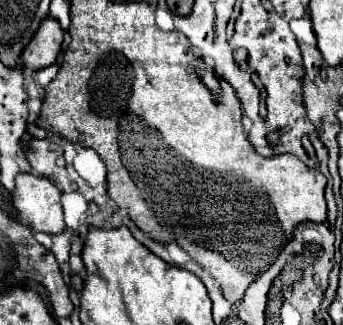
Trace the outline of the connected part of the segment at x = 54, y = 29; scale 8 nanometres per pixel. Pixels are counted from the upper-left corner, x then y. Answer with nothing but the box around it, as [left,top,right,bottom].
[22,18,62,70]

